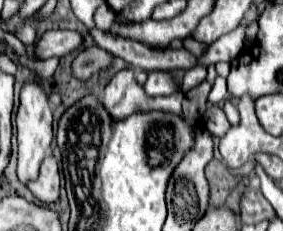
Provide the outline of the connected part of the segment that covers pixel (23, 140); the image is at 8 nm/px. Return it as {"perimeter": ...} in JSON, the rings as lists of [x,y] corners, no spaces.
{"perimeter":[[[27,82],[21,90],[21,104],[17,112],[17,142],[19,142],[17,176],[19,176],[19,182],[27,186],[31,180],[39,178],[39,166],[53,142],[53,112],[47,102],[47,96],[43,94],[37,82]]]}

